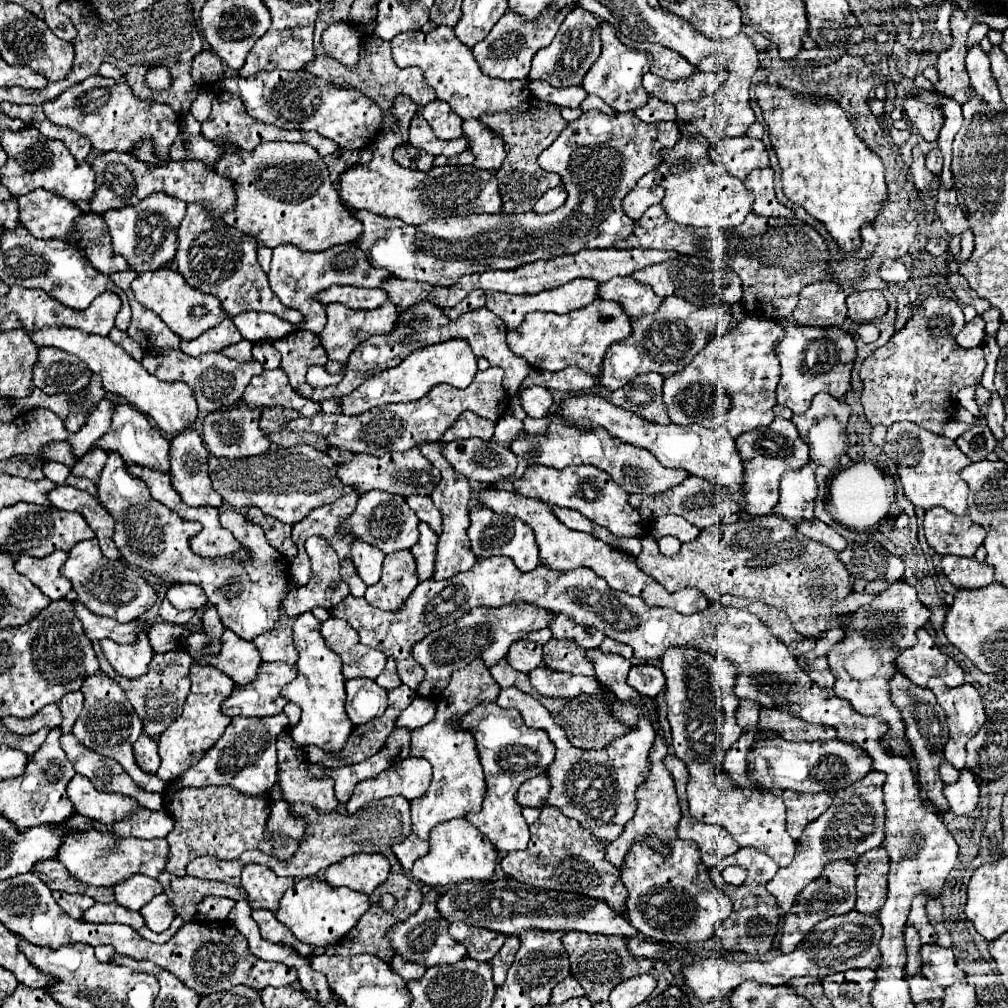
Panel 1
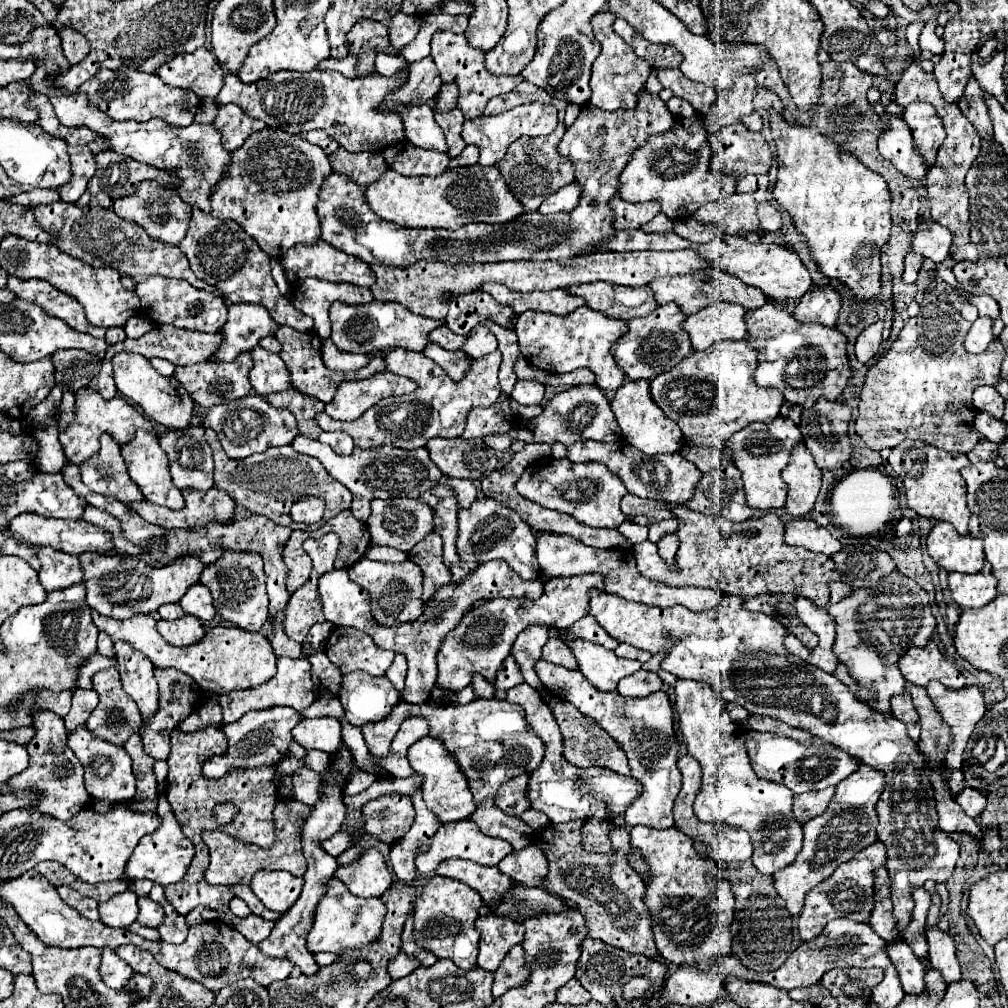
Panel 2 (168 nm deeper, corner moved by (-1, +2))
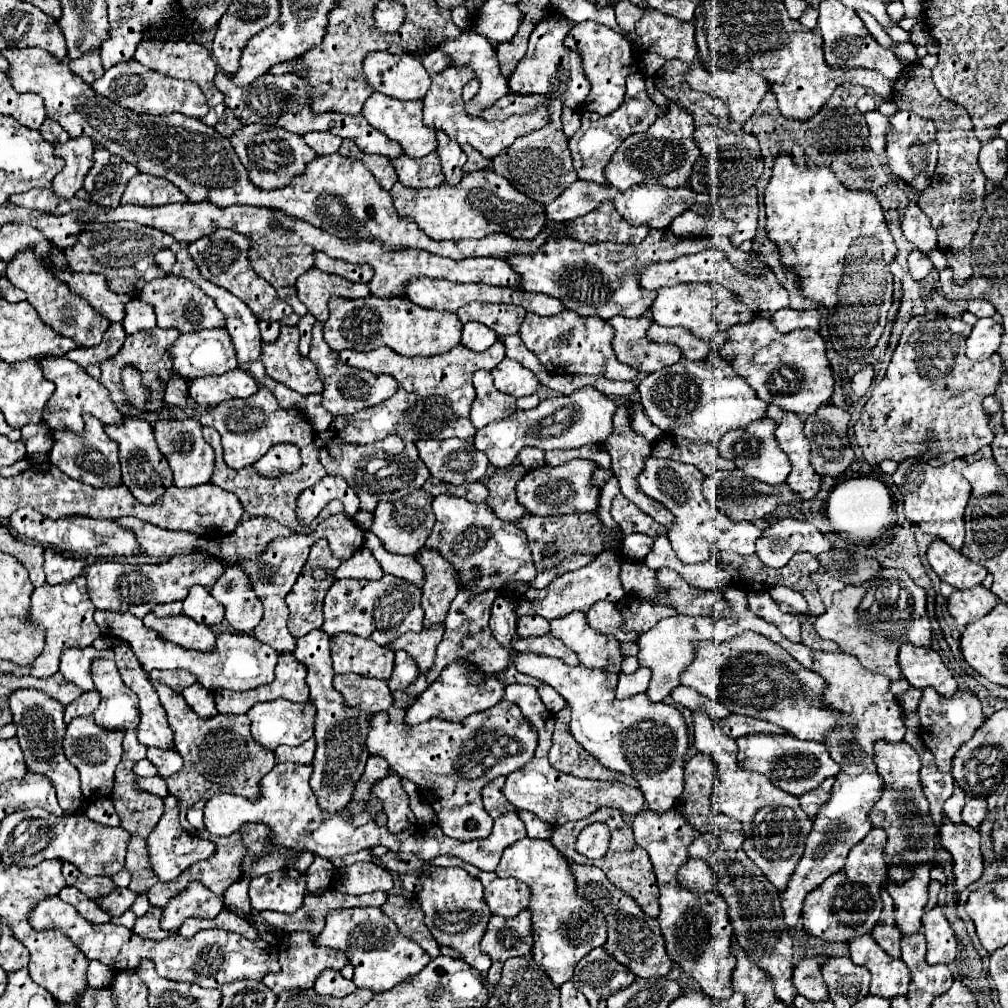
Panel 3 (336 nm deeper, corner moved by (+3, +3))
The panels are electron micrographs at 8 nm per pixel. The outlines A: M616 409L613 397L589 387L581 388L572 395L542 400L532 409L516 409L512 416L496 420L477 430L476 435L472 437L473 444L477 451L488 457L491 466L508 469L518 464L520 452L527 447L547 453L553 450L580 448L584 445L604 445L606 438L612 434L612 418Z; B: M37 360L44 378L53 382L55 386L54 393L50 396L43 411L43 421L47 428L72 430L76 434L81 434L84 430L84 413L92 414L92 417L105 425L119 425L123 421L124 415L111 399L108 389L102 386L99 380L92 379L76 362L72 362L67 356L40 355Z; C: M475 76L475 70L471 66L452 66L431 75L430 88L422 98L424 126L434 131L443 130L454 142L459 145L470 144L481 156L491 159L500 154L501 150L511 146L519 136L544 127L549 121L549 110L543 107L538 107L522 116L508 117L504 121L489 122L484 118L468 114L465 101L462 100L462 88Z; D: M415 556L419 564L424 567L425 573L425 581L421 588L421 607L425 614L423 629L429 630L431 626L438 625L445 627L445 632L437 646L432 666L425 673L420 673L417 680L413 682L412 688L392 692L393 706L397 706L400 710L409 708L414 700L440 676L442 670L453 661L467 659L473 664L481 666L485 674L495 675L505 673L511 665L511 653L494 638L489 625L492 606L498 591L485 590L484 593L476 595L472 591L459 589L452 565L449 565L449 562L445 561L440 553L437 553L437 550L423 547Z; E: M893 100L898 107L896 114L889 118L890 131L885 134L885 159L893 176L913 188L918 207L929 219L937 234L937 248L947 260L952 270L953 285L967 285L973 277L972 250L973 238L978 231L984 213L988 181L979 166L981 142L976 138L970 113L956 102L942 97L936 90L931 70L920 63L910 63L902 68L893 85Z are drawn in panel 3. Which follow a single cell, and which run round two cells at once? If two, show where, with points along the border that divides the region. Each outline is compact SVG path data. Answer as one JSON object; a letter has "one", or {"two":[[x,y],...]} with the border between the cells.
{"A":"one","B":"one","C":"one","D":{"two":[[459,589],[456,596],[450,602],[444,621],[445,626]]},"E":{"two":[[898,111],[911,110],[928,119],[935,128],[935,168],[927,187],[916,196]]}}

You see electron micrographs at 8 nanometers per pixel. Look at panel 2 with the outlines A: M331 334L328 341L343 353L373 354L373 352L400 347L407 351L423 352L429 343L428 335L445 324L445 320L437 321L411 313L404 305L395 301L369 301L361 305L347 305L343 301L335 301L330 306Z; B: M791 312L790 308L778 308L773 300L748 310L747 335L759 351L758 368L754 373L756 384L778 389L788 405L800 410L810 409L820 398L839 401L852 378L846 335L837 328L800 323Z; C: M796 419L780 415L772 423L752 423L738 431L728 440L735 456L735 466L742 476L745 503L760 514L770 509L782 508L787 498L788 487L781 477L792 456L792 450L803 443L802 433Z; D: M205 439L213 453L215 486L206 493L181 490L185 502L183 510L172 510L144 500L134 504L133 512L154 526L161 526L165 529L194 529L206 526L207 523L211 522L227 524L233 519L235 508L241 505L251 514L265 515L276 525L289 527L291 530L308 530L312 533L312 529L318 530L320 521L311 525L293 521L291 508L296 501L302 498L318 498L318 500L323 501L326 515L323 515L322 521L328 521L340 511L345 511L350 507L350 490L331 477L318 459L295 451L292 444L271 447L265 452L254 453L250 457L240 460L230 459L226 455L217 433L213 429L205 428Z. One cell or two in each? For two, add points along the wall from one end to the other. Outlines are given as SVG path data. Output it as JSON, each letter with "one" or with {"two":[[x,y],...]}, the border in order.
{"A":"one","B":"one","C":"one","D":{"two":[[214,486],[222,489],[237,505]]}}

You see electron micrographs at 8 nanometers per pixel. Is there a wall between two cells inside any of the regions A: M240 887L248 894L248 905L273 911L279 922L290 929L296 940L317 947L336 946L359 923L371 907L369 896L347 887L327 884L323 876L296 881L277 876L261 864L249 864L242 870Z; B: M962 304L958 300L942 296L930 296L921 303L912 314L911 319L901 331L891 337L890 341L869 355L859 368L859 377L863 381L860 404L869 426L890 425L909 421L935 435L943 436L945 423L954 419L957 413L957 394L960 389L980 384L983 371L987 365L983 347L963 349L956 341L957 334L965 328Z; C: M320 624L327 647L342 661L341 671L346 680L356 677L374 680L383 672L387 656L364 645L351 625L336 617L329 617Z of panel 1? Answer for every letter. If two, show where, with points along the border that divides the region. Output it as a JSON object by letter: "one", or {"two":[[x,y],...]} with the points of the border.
{"A":{"two":[[297,881],[282,895],[278,908],[274,913]]},"B":"one","C":"one"}

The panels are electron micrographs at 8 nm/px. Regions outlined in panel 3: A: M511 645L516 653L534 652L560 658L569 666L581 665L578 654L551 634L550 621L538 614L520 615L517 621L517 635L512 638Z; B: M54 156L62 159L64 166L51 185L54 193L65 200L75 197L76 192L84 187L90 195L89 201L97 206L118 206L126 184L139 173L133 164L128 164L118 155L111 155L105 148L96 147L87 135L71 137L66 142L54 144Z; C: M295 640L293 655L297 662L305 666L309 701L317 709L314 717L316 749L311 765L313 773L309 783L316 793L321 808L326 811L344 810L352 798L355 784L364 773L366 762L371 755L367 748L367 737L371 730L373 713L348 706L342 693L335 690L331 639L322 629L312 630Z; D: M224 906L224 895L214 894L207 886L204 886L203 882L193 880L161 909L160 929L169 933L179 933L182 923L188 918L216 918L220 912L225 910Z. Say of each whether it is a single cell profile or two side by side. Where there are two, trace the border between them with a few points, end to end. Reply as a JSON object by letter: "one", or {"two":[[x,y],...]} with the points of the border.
{"A":{"two":[[550,633],[531,635],[529,637],[516,636]]},"B":{"two":[[96,147],[92,152],[92,164],[84,175],[83,186]]},"C":"one","D":"one"}

